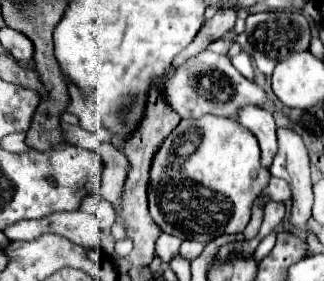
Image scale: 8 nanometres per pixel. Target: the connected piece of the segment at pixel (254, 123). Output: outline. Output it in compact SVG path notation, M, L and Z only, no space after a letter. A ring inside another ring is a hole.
M246 106L246 108L240 110L238 120L242 122L242 126L246 130L250 130L256 136L256 140L260 144L260 152L262 152L262 166L270 168L270 164L276 156L276 148L278 148L276 124L274 124L272 114L264 108Z

